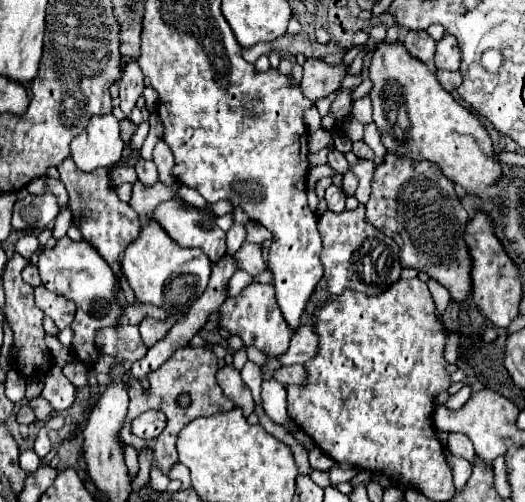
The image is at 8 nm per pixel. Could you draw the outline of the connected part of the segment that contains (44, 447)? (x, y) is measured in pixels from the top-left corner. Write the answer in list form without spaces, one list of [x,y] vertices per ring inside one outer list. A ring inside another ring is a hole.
[[[42,430],[42,432],[38,434],[38,438],[36,438],[36,442],[34,442],[34,450],[36,450],[36,454],[38,454],[40,458],[44,458],[44,456],[50,452],[50,440],[48,440],[48,436],[46,436],[46,430]]]

